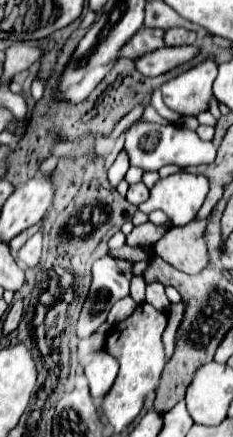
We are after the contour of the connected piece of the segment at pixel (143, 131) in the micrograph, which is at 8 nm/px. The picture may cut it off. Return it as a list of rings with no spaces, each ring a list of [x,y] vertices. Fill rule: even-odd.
[[[136,122],[126,134],[126,152],[130,156],[130,164],[140,166],[142,170],[160,170],[166,164],[178,166],[200,166],[210,164],[216,158],[216,146],[212,142],[204,142],[196,132],[182,130],[176,124],[150,124]]]

